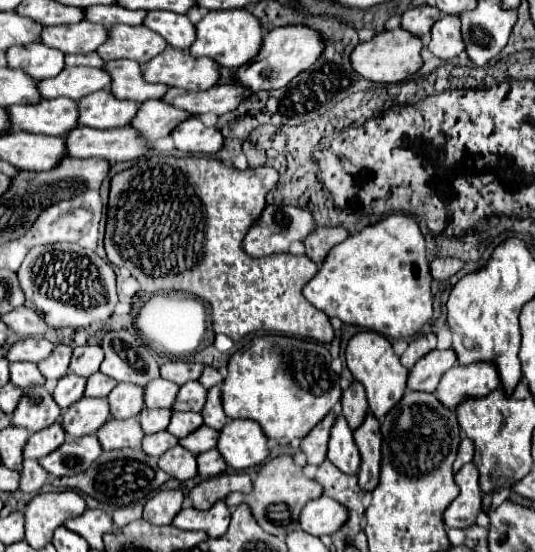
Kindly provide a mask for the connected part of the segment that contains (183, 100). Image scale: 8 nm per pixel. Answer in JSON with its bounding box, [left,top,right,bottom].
[162,84,250,116]

